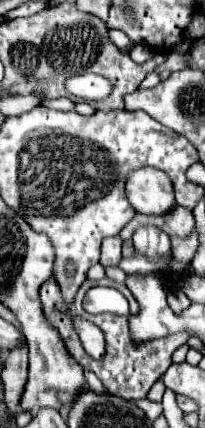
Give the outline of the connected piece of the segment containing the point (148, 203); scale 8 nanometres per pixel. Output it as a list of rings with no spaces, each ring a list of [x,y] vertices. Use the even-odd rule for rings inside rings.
[[[155,167],[129,173],[125,189],[129,203],[143,215],[167,215],[177,205],[171,179]]]

